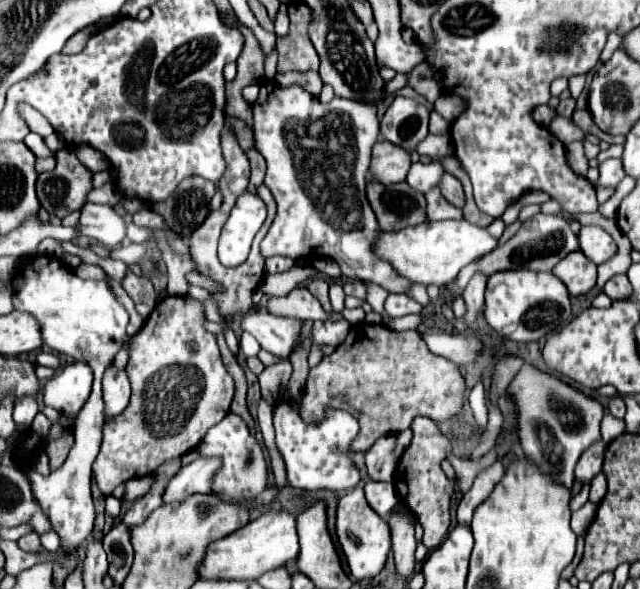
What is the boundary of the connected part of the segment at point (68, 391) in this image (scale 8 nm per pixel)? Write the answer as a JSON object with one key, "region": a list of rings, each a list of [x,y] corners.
{"region":[[[85,362],[65,364],[43,384],[43,402],[59,412],[77,414],[91,392],[91,382],[93,372]]]}

